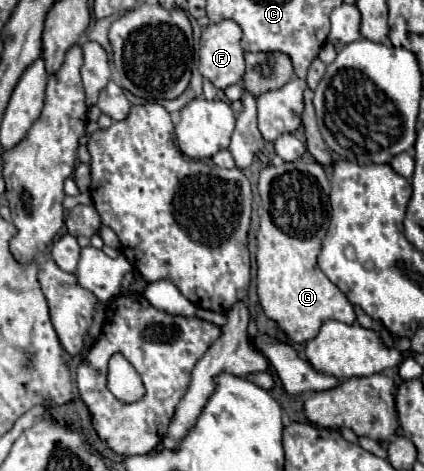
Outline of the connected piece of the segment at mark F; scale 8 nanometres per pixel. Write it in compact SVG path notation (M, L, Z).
M221 20L203 30L199 72L221 90L241 82L245 74L243 48L239 44L241 34L241 28L233 20Z

